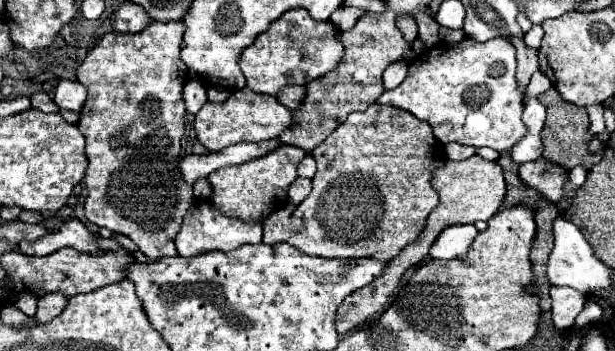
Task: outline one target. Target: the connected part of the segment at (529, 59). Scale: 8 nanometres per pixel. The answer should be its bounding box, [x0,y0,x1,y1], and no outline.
[511,39,539,95]

